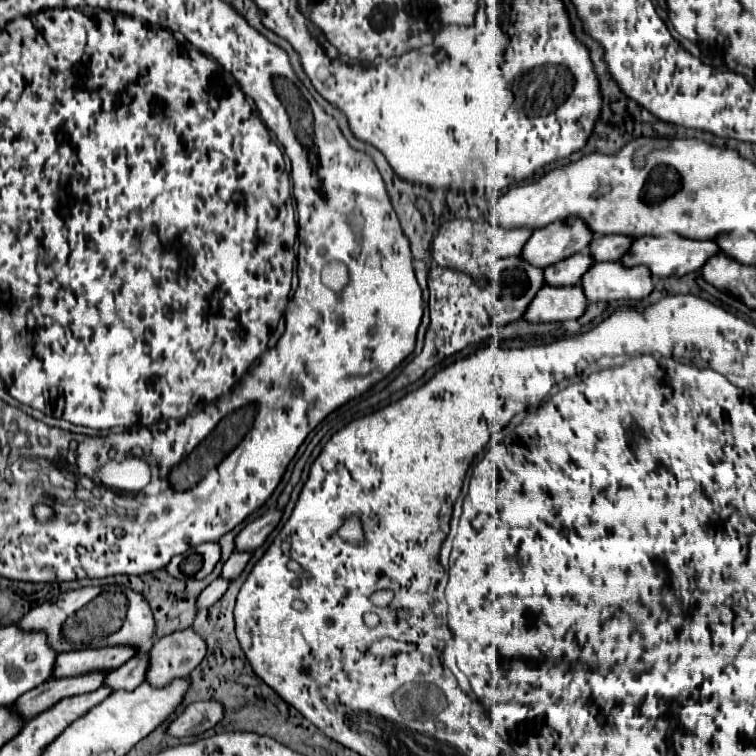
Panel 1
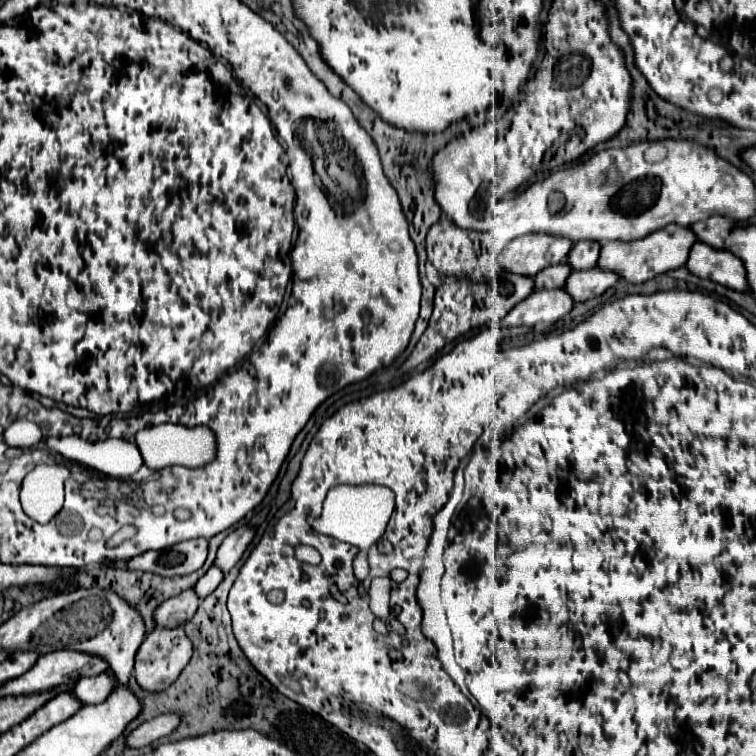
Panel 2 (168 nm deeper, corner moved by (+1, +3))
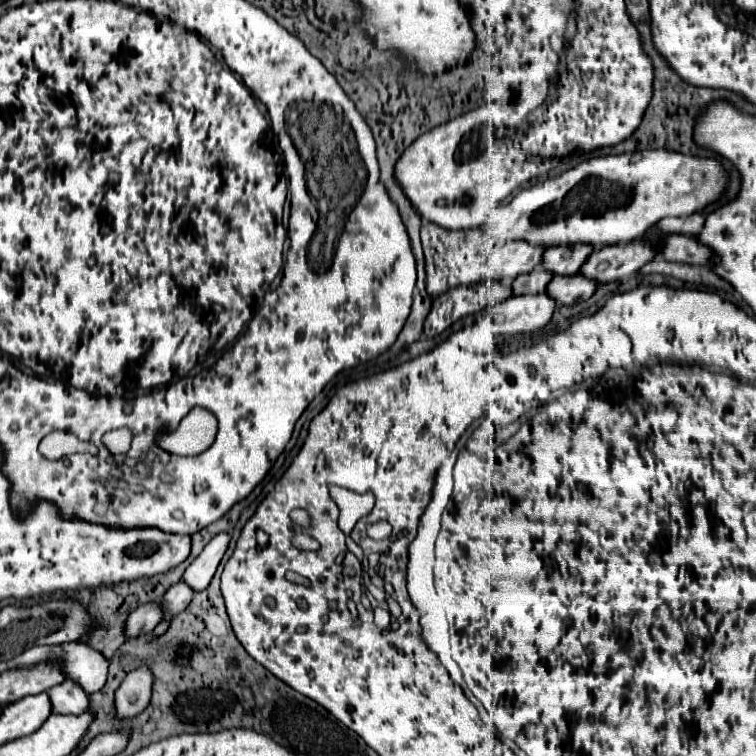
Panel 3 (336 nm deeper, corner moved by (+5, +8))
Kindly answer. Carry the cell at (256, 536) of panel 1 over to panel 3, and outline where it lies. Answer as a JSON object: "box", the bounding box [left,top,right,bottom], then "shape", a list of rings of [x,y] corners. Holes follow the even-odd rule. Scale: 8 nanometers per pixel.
{"box":[184,533,232,591],"shape":[[[218,533],[218,537],[214,537],[204,547],[204,551],[192,561],[192,565],[186,569],[184,581],[188,585],[192,585],[194,591],[204,591],[210,585],[210,581],[212,581],[212,577],[214,577],[214,573],[216,573],[216,569],[218,569],[218,565],[222,561],[224,553],[228,551],[230,539],[232,539],[230,533]]]}

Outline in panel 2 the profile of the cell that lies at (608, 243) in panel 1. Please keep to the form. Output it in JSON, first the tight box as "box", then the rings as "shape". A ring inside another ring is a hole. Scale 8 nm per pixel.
{"box":[566,242,600,270],"shape":[[[578,242],[572,246],[572,252],[566,256],[566,262],[574,266],[574,270],[590,270],[596,266],[600,254],[598,242]]]}

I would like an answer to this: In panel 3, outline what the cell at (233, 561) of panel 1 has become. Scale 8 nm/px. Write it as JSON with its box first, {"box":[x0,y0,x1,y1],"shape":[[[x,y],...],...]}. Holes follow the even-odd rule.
{"box":[162,581,194,621],"shape":[[[184,581],[172,585],[172,587],[166,591],[166,595],[162,597],[162,607],[168,609],[168,611],[166,611],[166,621],[170,621],[176,613],[184,611],[184,609],[190,605],[192,597],[194,597],[194,589],[192,589],[190,585],[186,585]]]}

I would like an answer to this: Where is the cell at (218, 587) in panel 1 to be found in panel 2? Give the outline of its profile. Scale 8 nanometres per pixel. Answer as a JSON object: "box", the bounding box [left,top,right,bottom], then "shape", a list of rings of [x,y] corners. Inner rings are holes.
{"box":[154,590,198,628],"shape":[[[186,590],[162,602],[162,606],[154,610],[154,622],[156,626],[164,626],[164,628],[184,626],[188,620],[192,620],[196,610],[198,610],[198,596],[192,590]]]}

